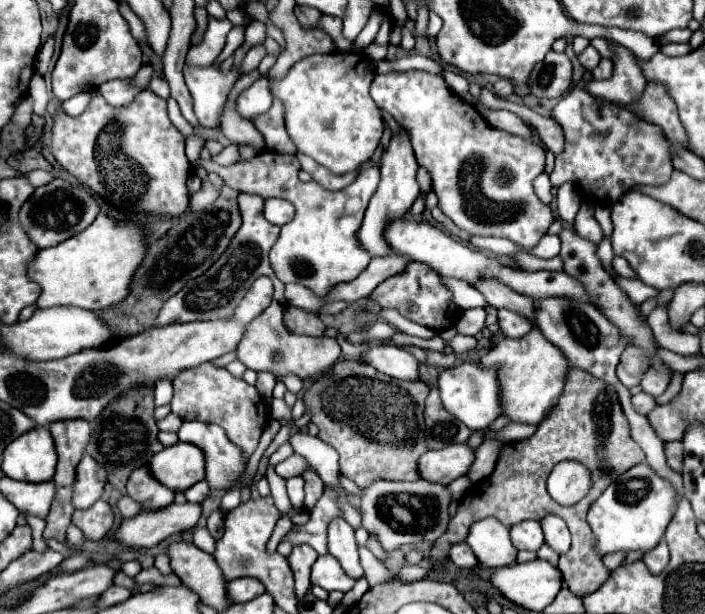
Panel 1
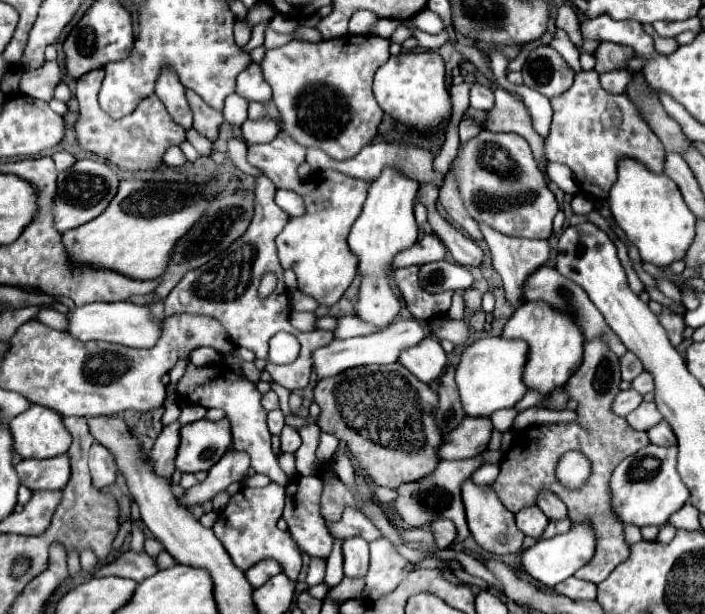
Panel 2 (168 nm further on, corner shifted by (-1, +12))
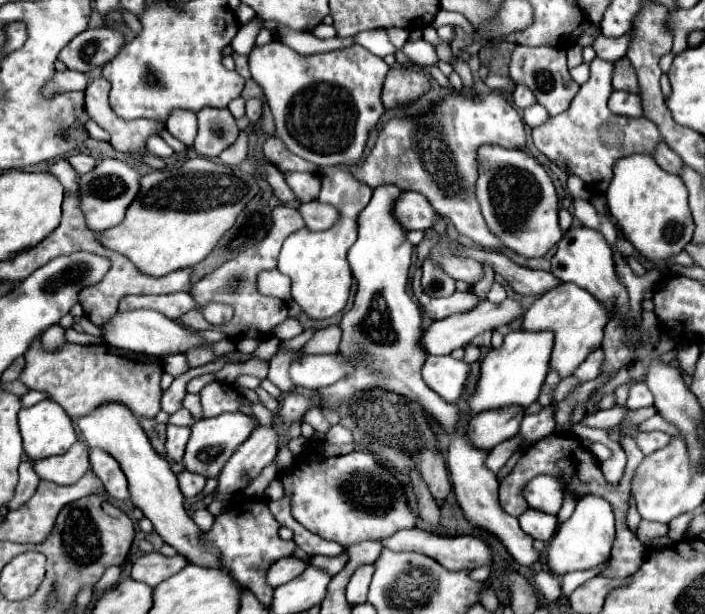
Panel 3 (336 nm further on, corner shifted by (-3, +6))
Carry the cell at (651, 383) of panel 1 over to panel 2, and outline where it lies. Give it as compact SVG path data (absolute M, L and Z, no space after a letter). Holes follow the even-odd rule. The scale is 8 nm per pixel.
M644 370L640 376L636 376L636 378L632 380L632 388L638 390L640 394L648 394L648 392L654 390L654 378L650 376L650 372Z

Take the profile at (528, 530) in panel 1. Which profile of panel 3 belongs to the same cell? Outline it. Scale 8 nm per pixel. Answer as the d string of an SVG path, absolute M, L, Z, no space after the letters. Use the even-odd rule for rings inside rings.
M528 508L520 518L520 526L526 534L530 534L534 540L544 540L548 542L558 528L558 518L534 508Z

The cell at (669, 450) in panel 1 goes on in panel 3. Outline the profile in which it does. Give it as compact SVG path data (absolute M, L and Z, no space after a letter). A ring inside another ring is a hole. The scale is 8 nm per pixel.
M642 432L642 434L636 434L636 436L634 436L636 444L640 446L640 450L642 450L646 456L652 454L652 452L656 452L656 450L660 450L662 446L666 446L666 444L670 442L670 438L672 438L672 436L668 436L668 434L664 434L664 432Z

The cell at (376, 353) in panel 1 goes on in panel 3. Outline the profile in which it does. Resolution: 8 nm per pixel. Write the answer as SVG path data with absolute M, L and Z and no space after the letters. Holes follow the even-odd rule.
M428 356L422 376L428 388L440 394L446 402L456 402L470 376L470 364L452 356Z

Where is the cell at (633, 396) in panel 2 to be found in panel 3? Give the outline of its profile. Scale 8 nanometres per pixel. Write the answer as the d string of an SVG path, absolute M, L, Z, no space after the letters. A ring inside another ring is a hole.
M612 406L608 410L596 410L594 414L586 414L582 418L582 426L588 426L588 428L610 428L610 426L616 426L622 422L626 414L626 406Z

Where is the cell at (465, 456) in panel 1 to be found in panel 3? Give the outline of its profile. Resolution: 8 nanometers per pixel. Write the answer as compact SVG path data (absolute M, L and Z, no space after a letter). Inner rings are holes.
M506 406L478 412L472 416L468 424L468 436L472 438L474 446L492 450L496 444L518 434L524 414L526 408L520 406Z

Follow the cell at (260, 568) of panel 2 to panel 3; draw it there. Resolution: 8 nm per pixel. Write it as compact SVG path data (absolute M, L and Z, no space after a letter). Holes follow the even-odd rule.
M286 556L280 558L270 570L268 570L268 584L272 584L274 588L280 584L286 584L290 580L294 580L298 574L302 574L310 564L298 556Z

